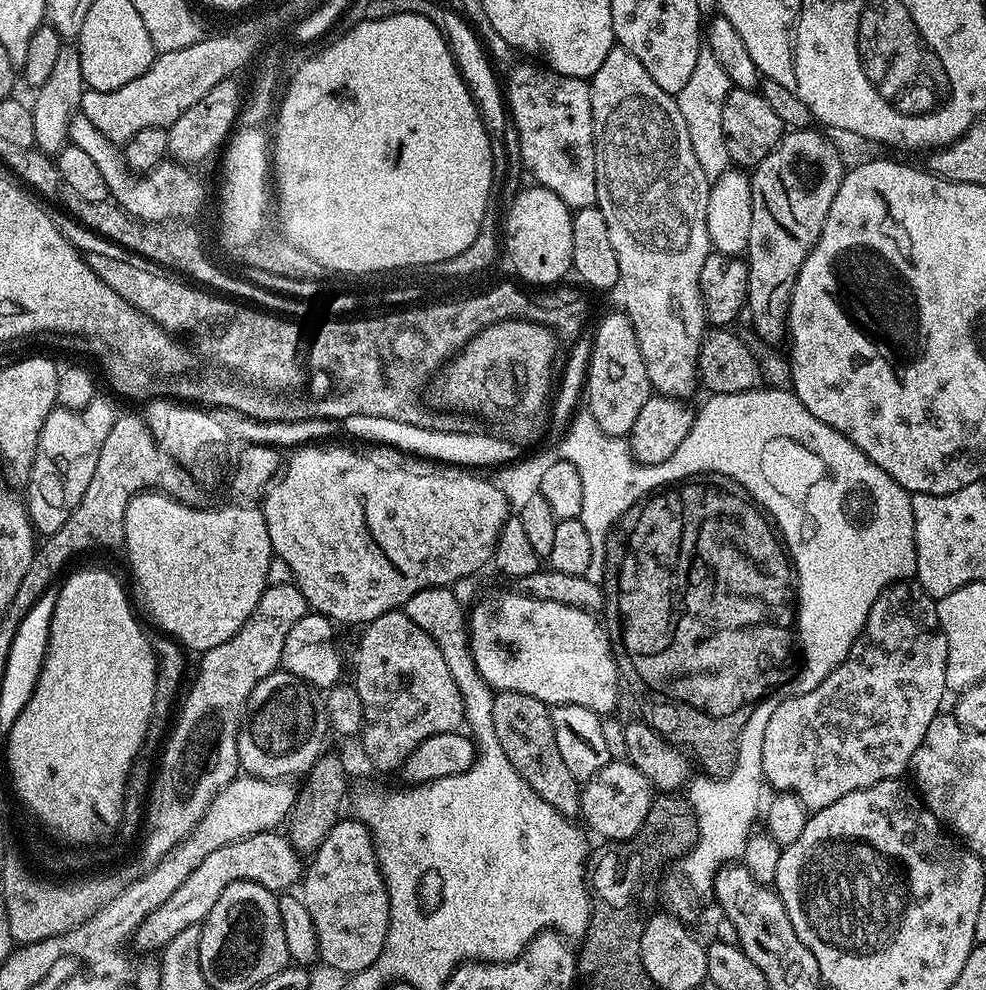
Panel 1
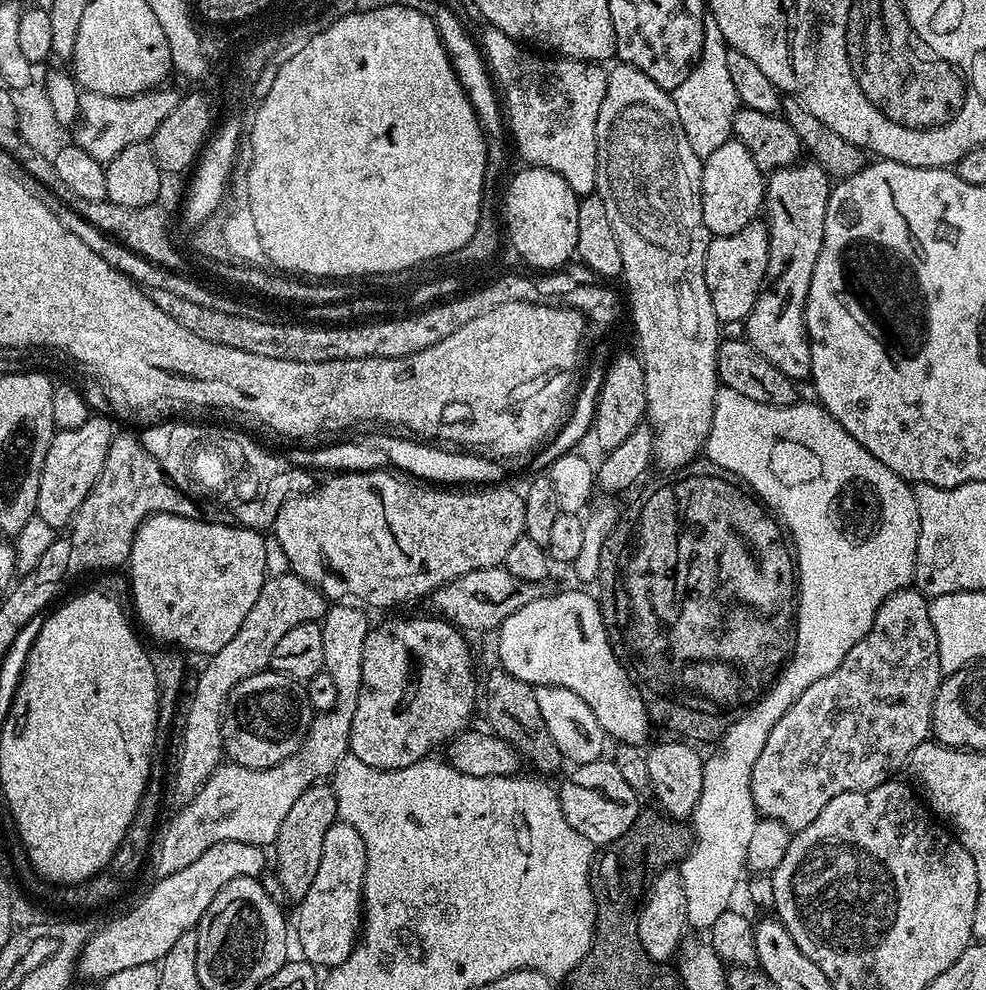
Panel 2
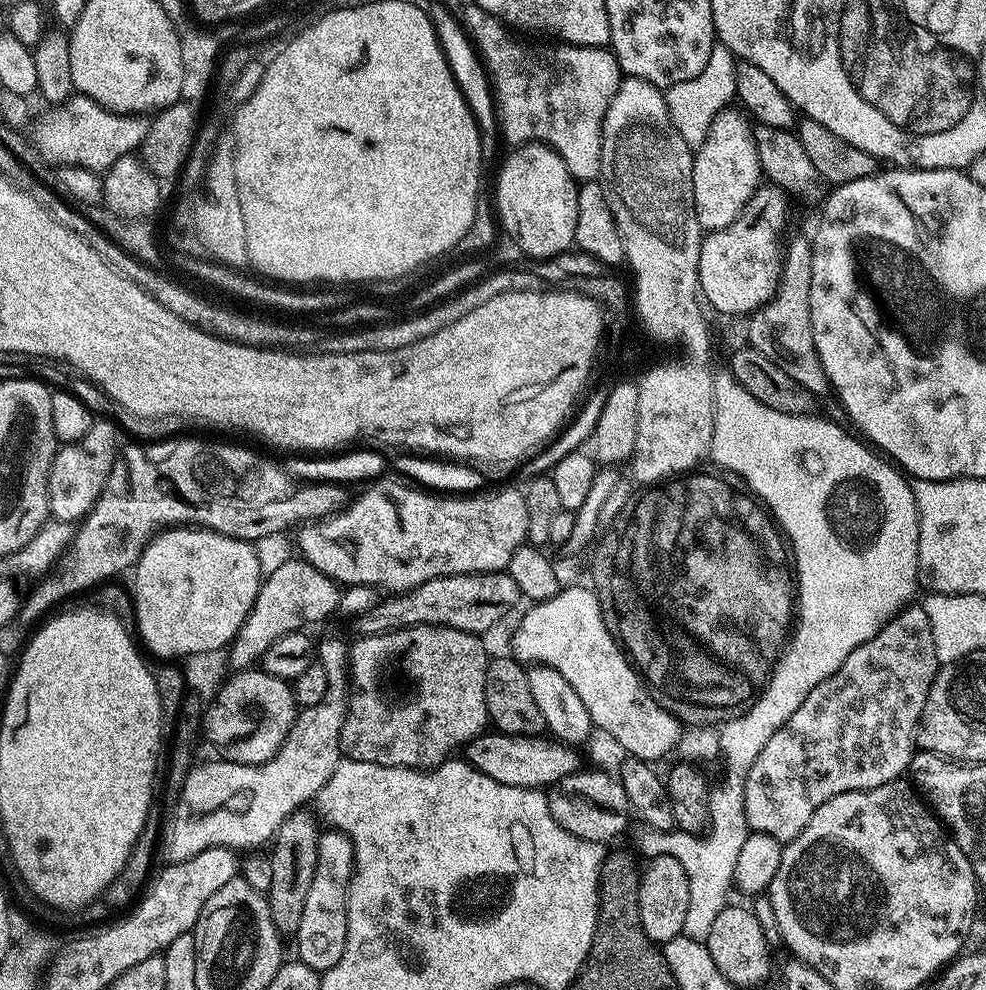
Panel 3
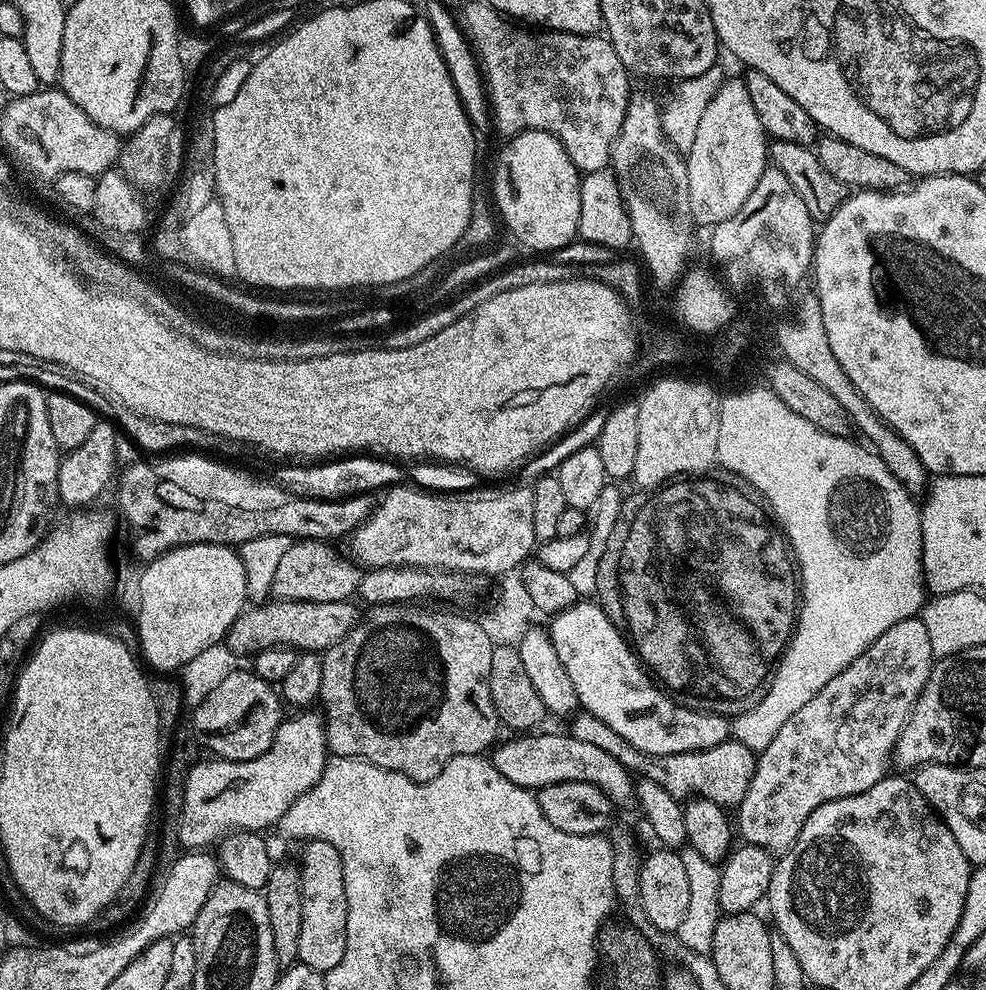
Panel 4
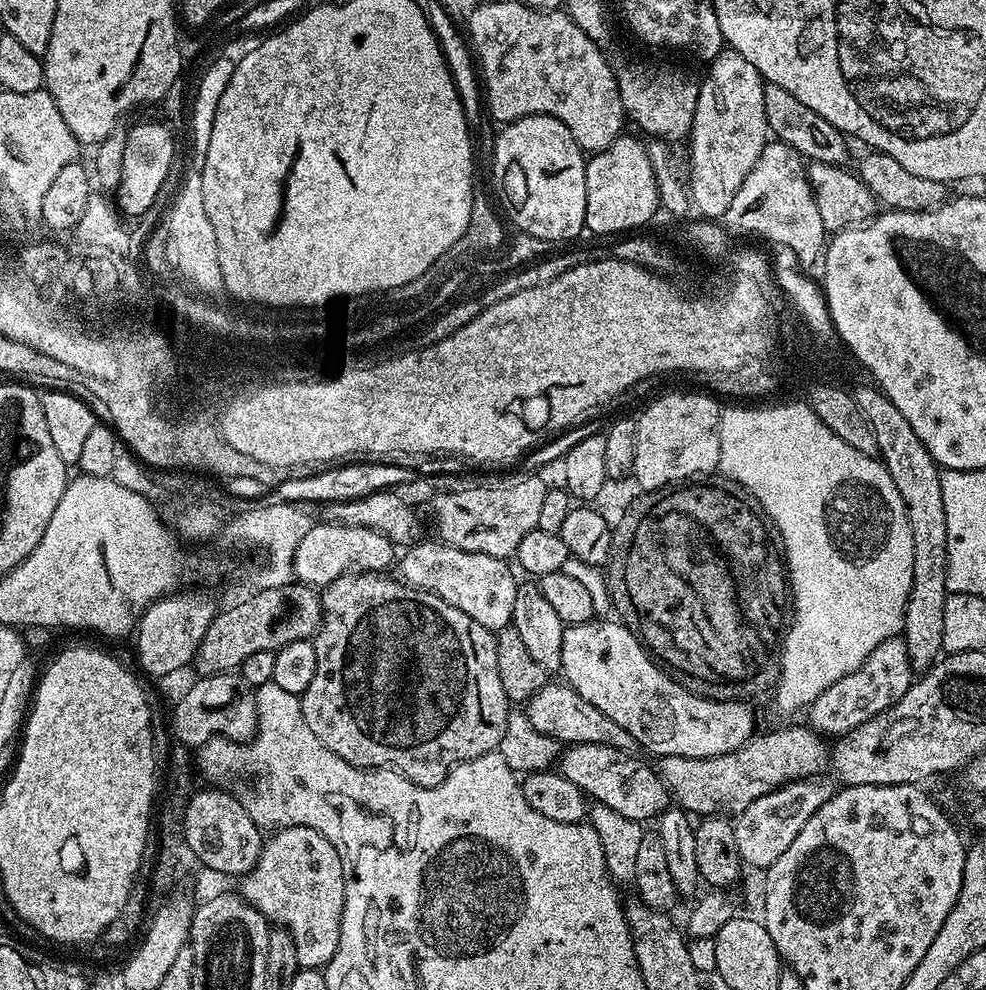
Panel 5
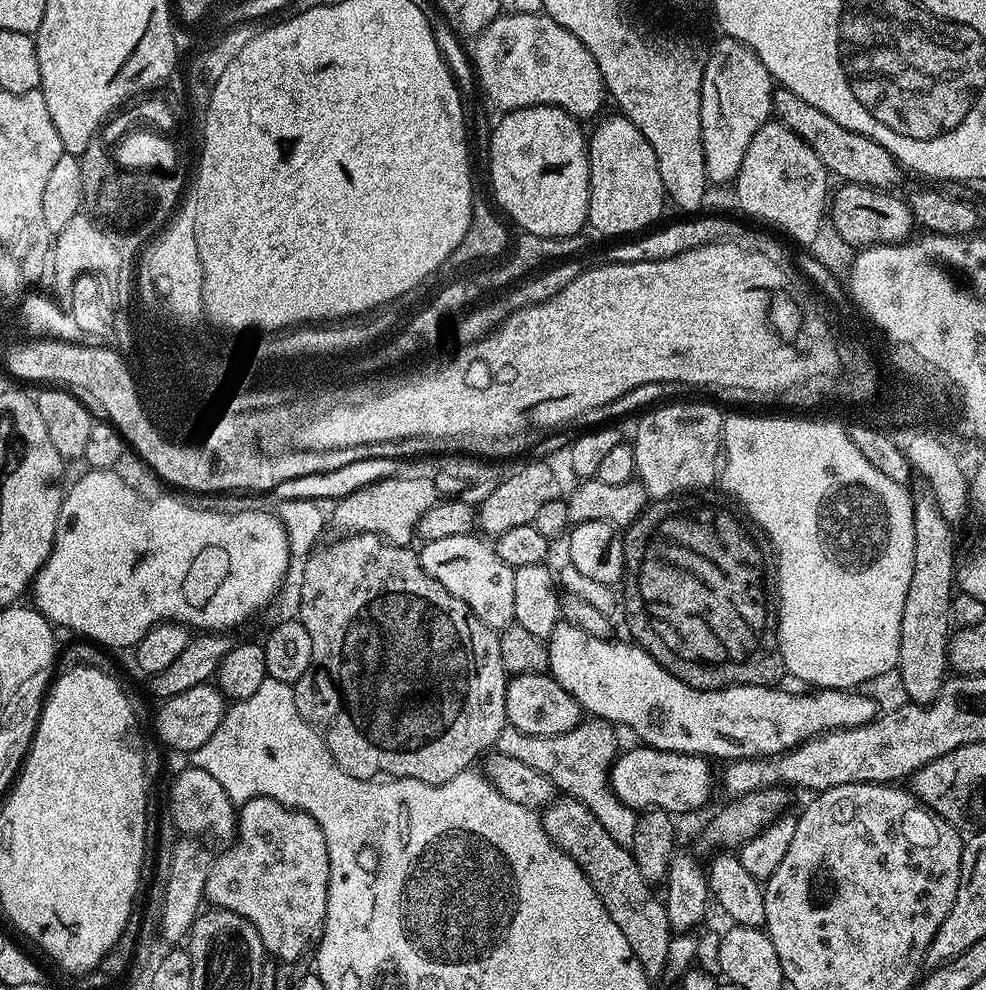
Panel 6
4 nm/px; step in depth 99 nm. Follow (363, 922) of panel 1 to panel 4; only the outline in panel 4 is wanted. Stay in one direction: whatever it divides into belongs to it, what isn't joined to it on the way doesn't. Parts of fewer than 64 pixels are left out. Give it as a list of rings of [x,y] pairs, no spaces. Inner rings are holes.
[[[309,839],[304,853],[298,859],[300,869],[300,885],[302,886],[302,934],[298,938],[299,963],[310,966],[314,970],[327,973],[342,962],[342,954],[346,954],[346,882],[342,874],[342,858],[330,842]]]

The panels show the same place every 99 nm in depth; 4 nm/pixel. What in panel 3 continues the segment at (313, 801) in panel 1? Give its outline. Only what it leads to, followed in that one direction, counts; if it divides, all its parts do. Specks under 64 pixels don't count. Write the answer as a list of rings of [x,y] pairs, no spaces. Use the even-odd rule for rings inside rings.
[[[301,807],[290,813],[270,841],[273,868],[271,885],[266,893],[270,906],[270,914],[274,918],[276,929],[281,934],[295,934],[300,931],[302,909],[306,906],[306,894],[310,894],[310,886],[314,882],[314,870],[318,866],[318,842],[322,831],[321,821],[315,811],[307,812],[307,807]]]

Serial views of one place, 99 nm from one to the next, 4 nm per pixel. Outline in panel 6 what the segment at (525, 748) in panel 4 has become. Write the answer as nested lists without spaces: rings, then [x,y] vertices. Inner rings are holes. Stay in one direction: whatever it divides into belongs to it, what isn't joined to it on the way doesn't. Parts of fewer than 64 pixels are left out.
[[[647,746],[621,751],[612,764],[611,786],[626,807],[635,810],[661,808],[666,813],[692,812],[712,796],[712,768],[702,756],[687,756]]]

